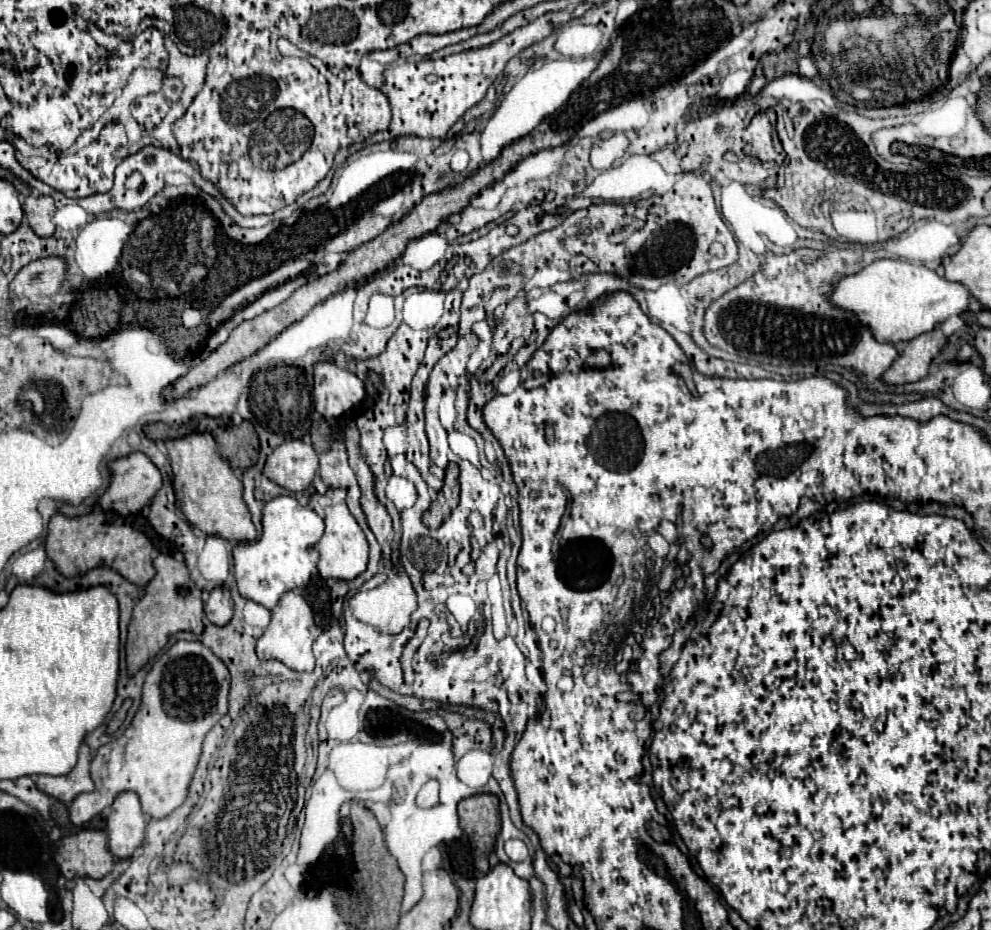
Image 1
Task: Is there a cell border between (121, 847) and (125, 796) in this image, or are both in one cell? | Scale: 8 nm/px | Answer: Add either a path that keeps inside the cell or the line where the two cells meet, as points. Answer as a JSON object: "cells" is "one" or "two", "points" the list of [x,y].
{"cells":"one","points":[[121,822]]}

